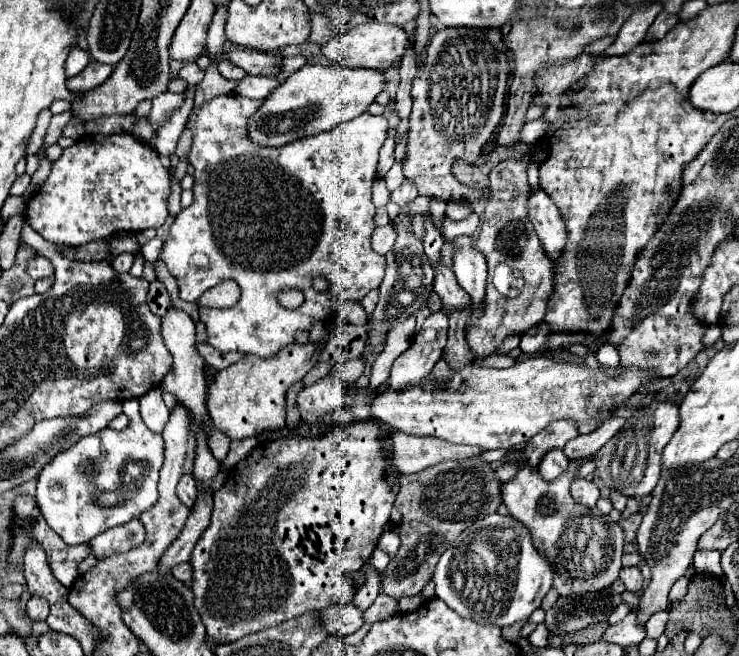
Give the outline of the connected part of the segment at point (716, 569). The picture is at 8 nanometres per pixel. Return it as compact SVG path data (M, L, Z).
M696 551L694 567L698 573L712 573L712 575L720 577L722 575L720 553L718 551Z

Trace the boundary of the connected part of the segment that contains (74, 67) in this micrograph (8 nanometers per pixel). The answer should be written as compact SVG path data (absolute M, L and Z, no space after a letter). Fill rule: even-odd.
M80 47L72 49L66 59L66 77L70 79L70 77L78 75L88 63L90 63L90 55L84 49L80 49Z

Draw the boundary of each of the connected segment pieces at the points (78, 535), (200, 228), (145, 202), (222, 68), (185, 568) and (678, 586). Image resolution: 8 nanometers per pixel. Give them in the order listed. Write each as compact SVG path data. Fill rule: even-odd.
M137 398L123 401L123 410L130 417L130 425L122 431L104 429L80 439L68 451L56 455L38 477L36 503L46 523L60 533L68 545L80 545L94 539L98 533L124 525L140 517L158 499L158 471L164 461L164 439L148 431L140 417ZM146 461L150 467L142 475L130 475L126 465ZM98 497L118 497L118 505L100 505Z
M226 93L226 95L218 95L210 101L206 101L200 109L192 111L186 127L192 129L192 147L188 153L188 161L194 167L194 201L190 207L186 207L174 221L174 225L170 227L168 239L164 241L164 249L160 253L166 269L176 277L178 281L178 289L180 289L180 299L182 301L196 301L204 291L208 291L210 287L222 283L222 281L236 281L240 287L240 301L234 307L228 309L208 309L208 307L200 307L200 321L206 325L208 331L208 343L212 347L216 347L222 353L228 351L242 351L242 353L254 353L260 357L272 357L276 355L284 345L294 341L294 335L298 329L312 329L312 323L316 319L326 319L332 313L332 305L338 299L350 299L350 301L360 301L368 291L376 289L384 277L384 267L386 267L386 259L384 255L378 255L372 251L370 247L370 235L374 231L374 215L376 215L376 207L372 203L372 181L376 175L376 165L378 165L378 151L382 147L382 143L388 137L388 121L384 115L370 115L368 111L364 115L358 115L356 119L348 121L348 123L340 123L336 127L332 127L332 131L324 131L320 135L312 135L308 139L296 139L296 143L286 143L284 147L260 147L256 143L252 143L248 139L246 133L246 125L248 119L258 111L258 107L262 107L262 101L256 99L248 99L248 97L240 97L236 93ZM314 277L324 277L326 281L330 281L330 291L320 293L312 287ZM284 289L300 289L304 291L304 303L298 309L286 309L278 303L278 293Z
M130 133L116 135L88 135L64 149L62 157L52 165L52 171L40 193L26 203L26 221L46 241L56 245L76 247L80 243L106 239L116 233L138 233L148 227L164 225L168 217L170 195L170 171L160 163L158 153L148 143L142 143Z
M222 57L218 63L218 71L220 75L226 77L226 79L242 79L242 77L246 75L246 72L242 68L232 65L232 63L230 63L228 59L224 59L224 57Z
M190 563L180 564L180 567L172 567L172 575L180 579L182 583L190 585L192 583L192 565Z
M680 577L680 579L672 585L672 589L670 589L670 601L678 601L678 599L682 599L682 597L686 595L688 583L690 583L688 577Z

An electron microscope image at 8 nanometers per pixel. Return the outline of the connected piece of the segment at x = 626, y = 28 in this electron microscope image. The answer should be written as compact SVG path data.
M652 3L652 5L644 5L640 9L636 9L628 19L626 23L622 25L616 41L610 45L603 53L593 54L596 58L602 58L605 56L624 55L628 51L632 51L638 43L644 41L646 37L646 31L648 27L652 25L652 21L656 19L656 15L660 13L660 5L658 3Z

